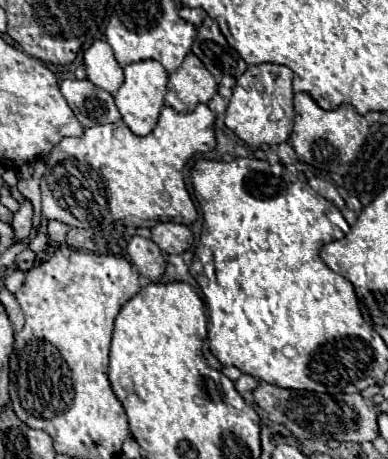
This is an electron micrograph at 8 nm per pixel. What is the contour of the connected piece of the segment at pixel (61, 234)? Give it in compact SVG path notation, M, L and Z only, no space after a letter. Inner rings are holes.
M50 221L50 223L48 223L48 239L50 239L52 243L62 245L64 239L66 239L68 229L70 229L70 227L68 227L68 225L60 225L60 221Z

